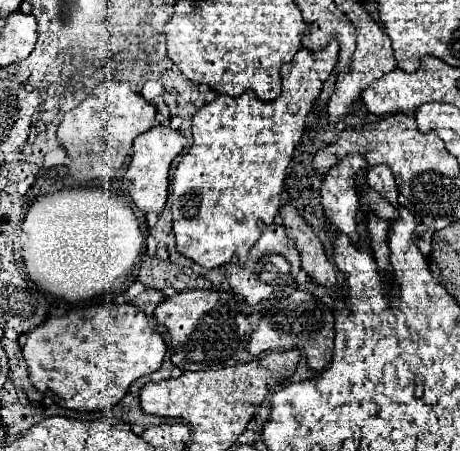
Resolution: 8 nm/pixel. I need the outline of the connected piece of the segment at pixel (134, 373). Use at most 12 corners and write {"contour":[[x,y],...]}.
{"contour":[[134,305],[50,317],[22,347],[74,411],[116,405],[166,345]]}

